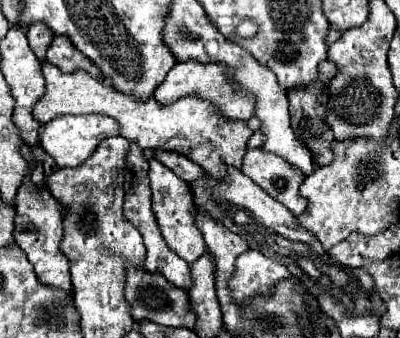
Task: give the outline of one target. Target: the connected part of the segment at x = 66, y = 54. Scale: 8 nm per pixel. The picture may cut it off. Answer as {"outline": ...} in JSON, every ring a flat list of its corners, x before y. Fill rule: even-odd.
{"outline":[[57,35,53,37,49,49,47,49,47,61,51,65,55,65,57,69,61,69,63,73,73,73,73,71,87,71,91,77,99,77,99,71,93,63,89,63,89,59,85,59,71,43,67,37]]}

